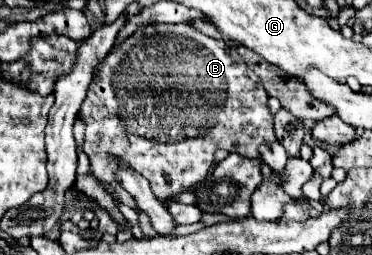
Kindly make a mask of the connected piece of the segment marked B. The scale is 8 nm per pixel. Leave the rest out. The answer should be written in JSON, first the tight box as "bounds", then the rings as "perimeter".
{"bounds":[80,24,276,212],"perimeter":[[[152,24],[138,28],[118,48],[114,48],[90,84],[90,92],[80,108],[80,118],[86,124],[82,152],[90,158],[92,174],[108,184],[114,202],[122,203],[140,212],[138,204],[117,182],[114,171],[118,160],[132,164],[142,174],[158,200],[168,204],[174,196],[204,182],[214,162],[214,150],[224,148],[248,158],[260,158],[258,148],[276,140],[272,128],[272,114],[268,108],[268,92],[244,60],[224,40],[200,34],[188,24]]]}

